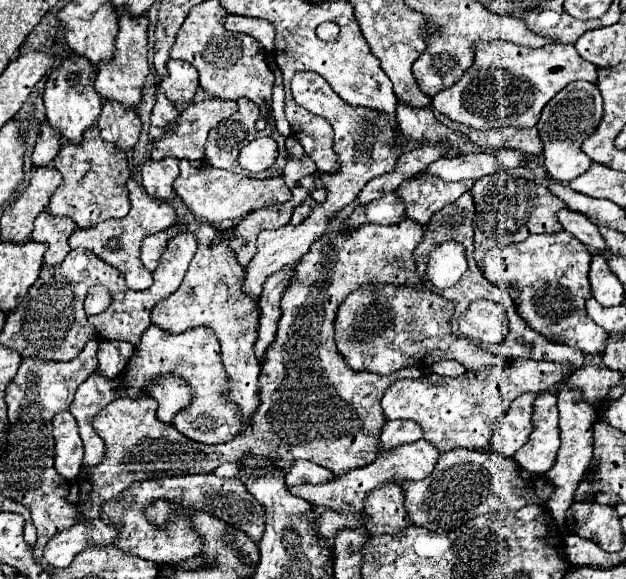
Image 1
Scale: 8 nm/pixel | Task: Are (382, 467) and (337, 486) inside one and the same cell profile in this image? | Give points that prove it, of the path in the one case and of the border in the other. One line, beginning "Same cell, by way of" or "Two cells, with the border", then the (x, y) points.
Same cell, by way of (357, 474)

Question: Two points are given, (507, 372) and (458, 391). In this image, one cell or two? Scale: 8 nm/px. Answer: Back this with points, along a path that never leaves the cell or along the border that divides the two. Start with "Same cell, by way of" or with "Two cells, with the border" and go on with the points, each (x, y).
Same cell, by way of (466, 388)

